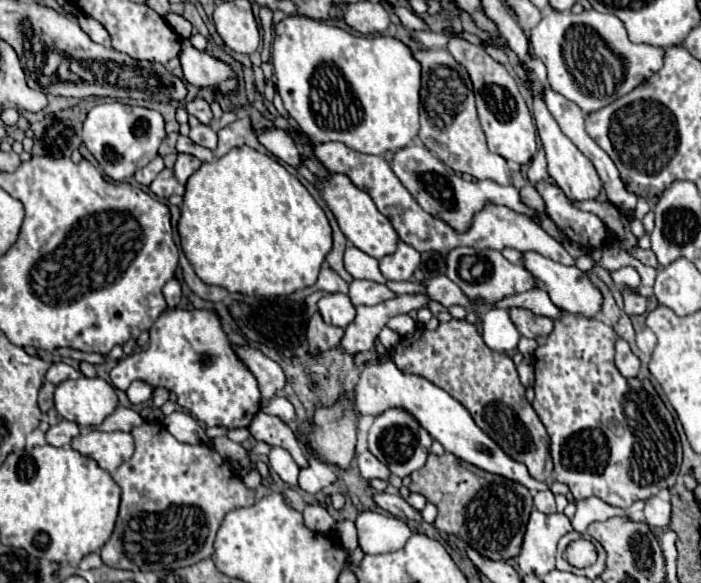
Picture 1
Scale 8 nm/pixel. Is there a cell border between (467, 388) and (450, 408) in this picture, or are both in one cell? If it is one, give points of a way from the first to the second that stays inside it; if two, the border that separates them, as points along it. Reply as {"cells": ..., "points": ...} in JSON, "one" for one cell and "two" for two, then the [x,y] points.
{"cells":"two","points":[[424,378],[436,384],[439,388],[443,388],[455,400],[461,402],[467,409],[467,412],[471,414],[475,424],[483,432]]}

